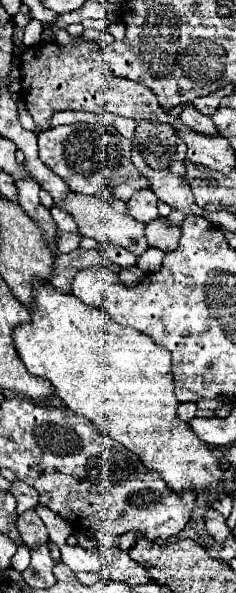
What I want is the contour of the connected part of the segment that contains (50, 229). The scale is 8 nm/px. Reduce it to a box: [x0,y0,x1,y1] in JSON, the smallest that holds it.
[16,177,56,251]

